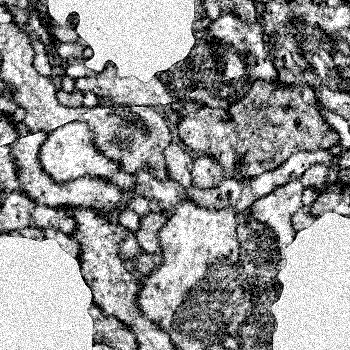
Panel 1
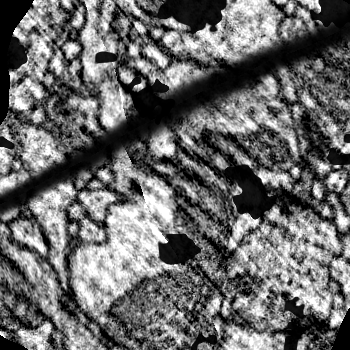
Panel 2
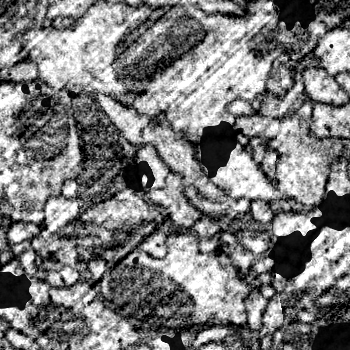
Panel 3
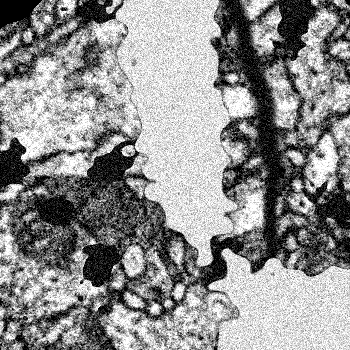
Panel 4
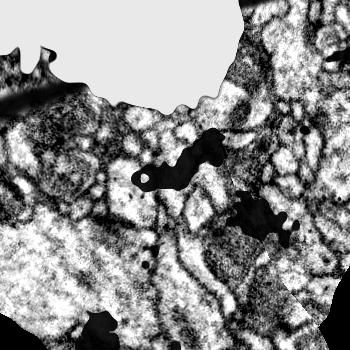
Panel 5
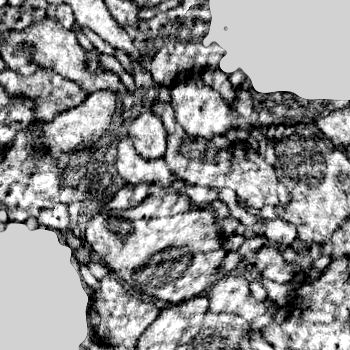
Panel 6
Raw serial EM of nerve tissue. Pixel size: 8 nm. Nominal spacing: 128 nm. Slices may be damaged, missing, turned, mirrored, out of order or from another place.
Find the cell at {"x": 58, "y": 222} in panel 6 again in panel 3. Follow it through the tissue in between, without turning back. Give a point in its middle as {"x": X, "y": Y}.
{"x": 59, "y": 210}

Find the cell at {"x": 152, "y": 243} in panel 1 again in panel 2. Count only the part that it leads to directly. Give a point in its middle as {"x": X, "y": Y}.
{"x": 94, "y": 200}

